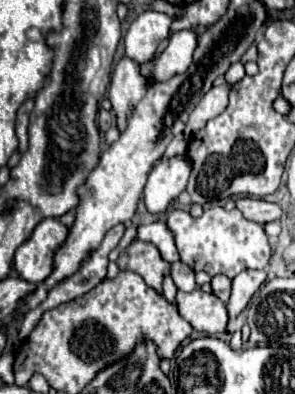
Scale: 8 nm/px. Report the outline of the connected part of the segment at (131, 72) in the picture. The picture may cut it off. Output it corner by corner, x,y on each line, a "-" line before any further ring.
122,56
112,72
112,84
108,90
108,98
112,102
112,108
118,114
118,128
126,128
126,120
136,108
138,100
146,94
148,80
140,72
140,64
130,60
128,56

